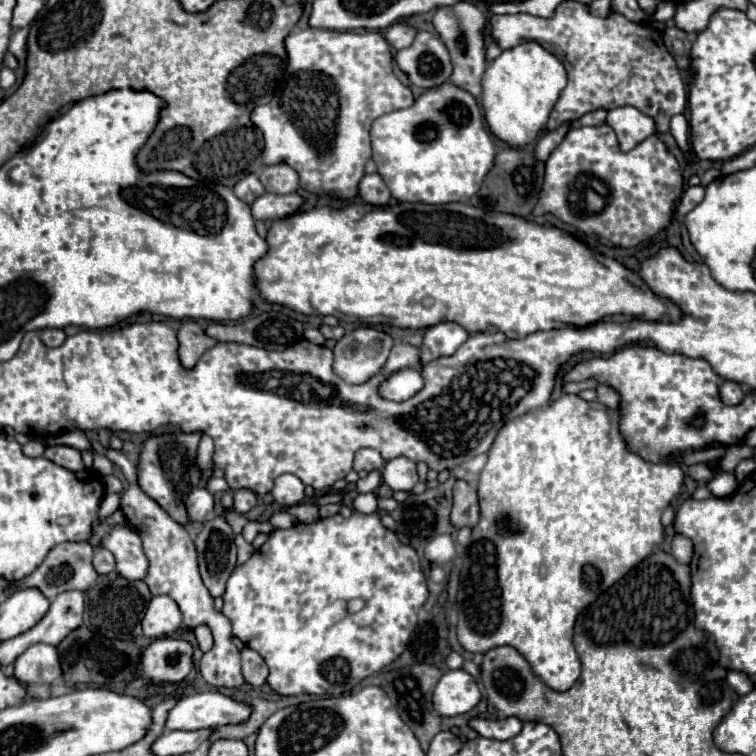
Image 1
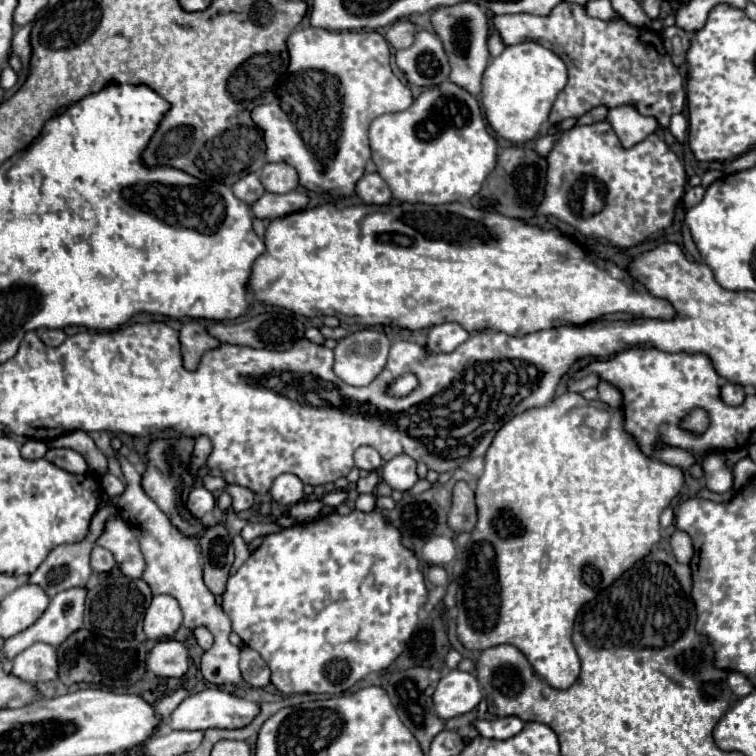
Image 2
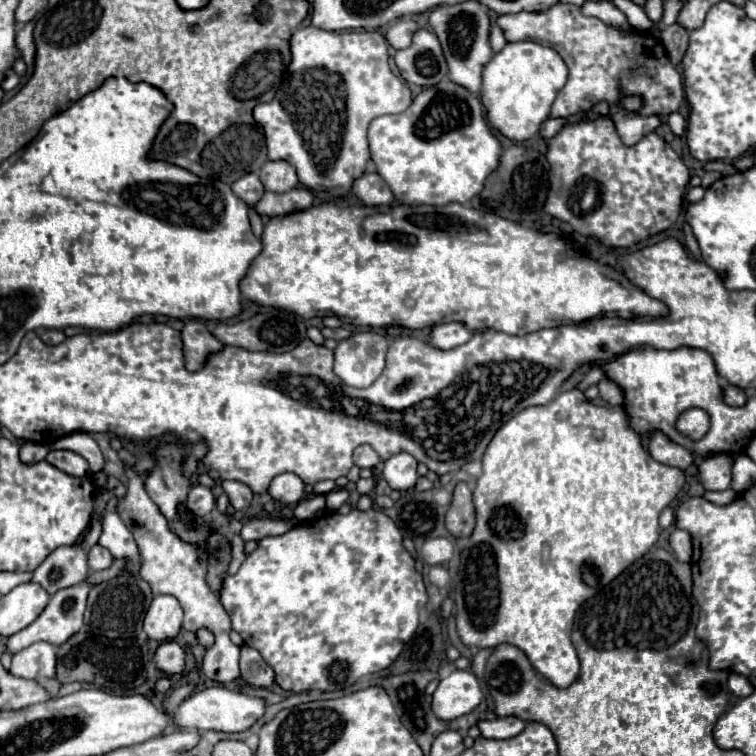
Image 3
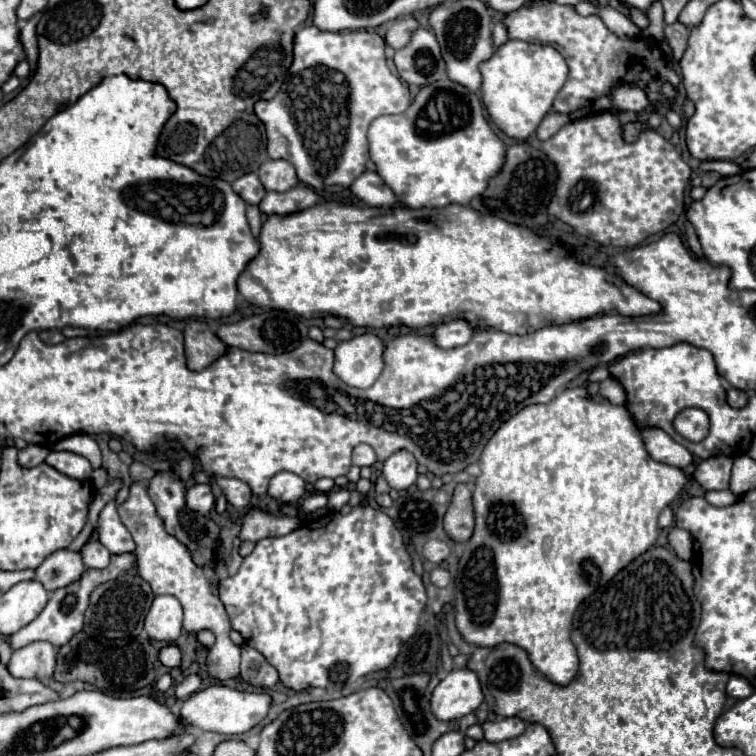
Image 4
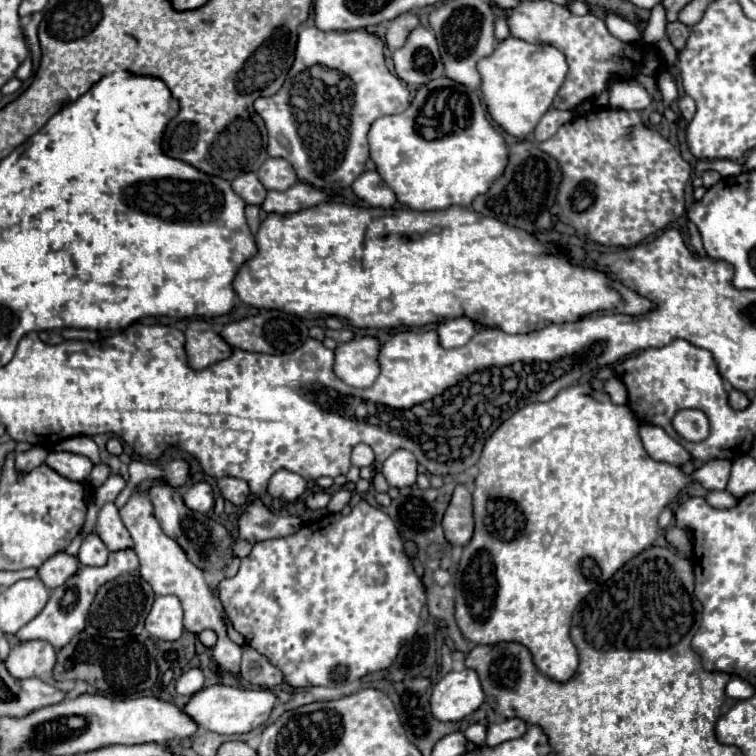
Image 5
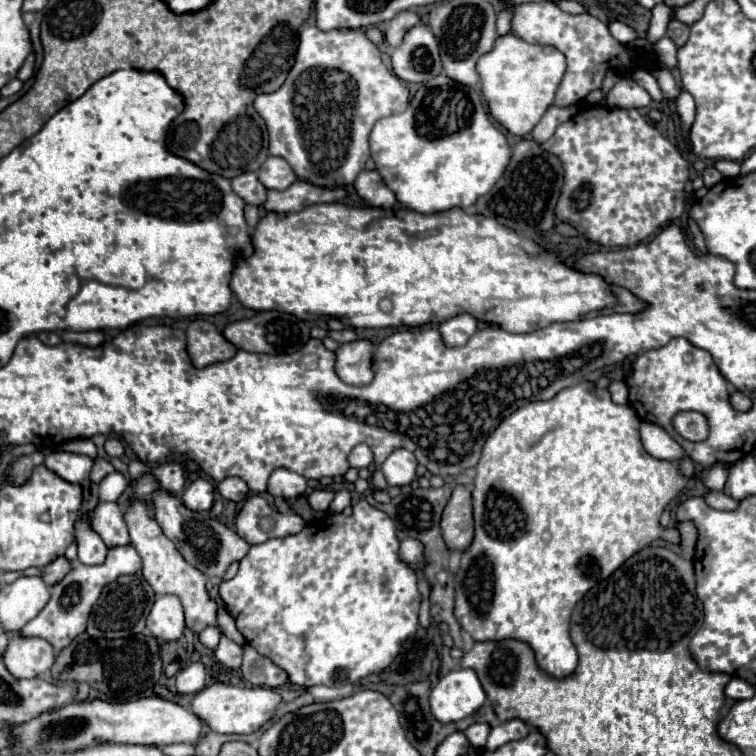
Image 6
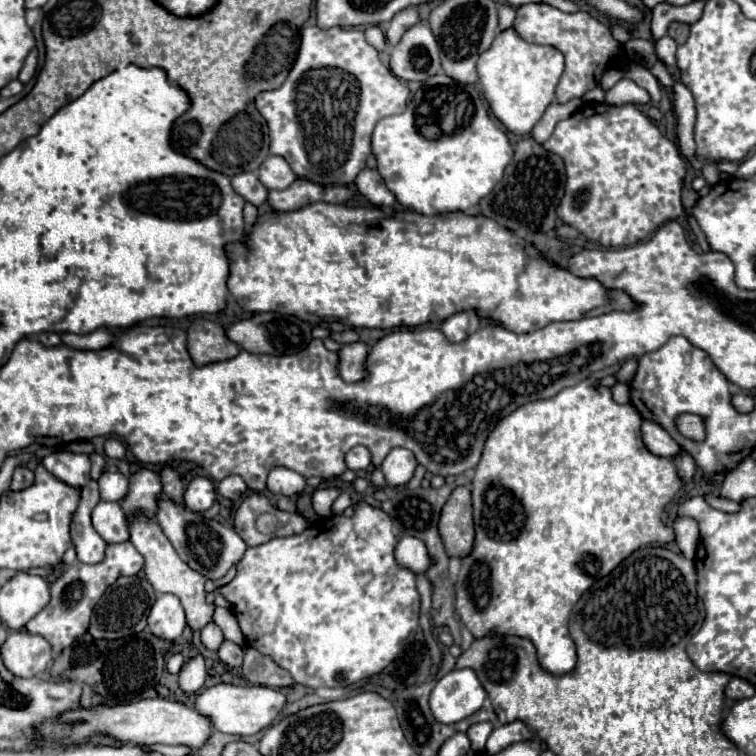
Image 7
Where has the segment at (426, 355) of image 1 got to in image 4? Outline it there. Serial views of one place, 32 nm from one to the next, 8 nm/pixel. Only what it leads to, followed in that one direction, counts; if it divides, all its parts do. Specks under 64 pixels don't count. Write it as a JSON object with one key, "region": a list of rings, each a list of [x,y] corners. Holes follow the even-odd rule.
{"region":[[[450,320],[444,324],[438,324],[434,330],[436,344],[440,348],[456,348],[464,346],[474,334],[474,328],[466,320]]]}

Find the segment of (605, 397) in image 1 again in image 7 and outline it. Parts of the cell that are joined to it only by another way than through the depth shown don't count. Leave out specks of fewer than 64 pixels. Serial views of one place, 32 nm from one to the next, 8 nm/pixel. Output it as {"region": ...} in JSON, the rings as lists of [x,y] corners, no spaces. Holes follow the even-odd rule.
{"region":[[[622,382],[612,388],[612,394],[614,394],[614,400],[618,404],[628,404],[630,402],[630,388],[626,384],[622,384]]]}

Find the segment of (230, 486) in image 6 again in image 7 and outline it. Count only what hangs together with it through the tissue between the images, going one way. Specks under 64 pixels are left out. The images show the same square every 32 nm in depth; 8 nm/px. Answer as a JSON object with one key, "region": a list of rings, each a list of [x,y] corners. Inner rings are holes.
{"region":[[[226,476],[220,484],[218,484],[218,492],[228,498],[228,500],[238,500],[246,494],[246,482],[240,476]]]}

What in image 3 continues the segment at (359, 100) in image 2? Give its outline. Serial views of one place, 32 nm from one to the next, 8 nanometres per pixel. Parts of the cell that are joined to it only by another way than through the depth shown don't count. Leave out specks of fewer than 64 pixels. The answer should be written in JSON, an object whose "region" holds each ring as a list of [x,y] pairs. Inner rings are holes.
{"region":[[[316,26],[298,28],[290,40],[292,62],[288,68],[288,84],[280,86],[272,102],[258,104],[254,118],[264,126],[266,148],[270,160],[290,162],[300,178],[300,184],[310,190],[342,188],[350,192],[352,182],[364,174],[370,160],[366,130],[368,124],[382,114],[400,114],[412,104],[408,86],[390,72],[388,44],[378,32],[328,32]]]}

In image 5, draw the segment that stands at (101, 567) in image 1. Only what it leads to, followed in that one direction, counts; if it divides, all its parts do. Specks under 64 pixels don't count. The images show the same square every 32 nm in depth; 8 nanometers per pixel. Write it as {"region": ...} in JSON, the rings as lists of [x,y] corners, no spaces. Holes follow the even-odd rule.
{"region":[[[90,532],[82,538],[80,550],[78,550],[78,560],[84,566],[104,566],[108,560],[108,548],[94,532]]]}

